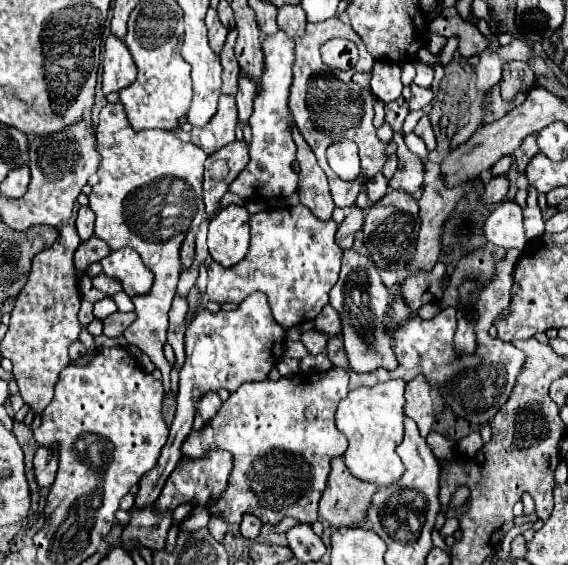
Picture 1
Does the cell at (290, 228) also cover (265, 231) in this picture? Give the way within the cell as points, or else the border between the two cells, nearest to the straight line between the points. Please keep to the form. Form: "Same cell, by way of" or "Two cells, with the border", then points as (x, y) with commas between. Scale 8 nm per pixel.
Same cell, by way of (277, 232)

